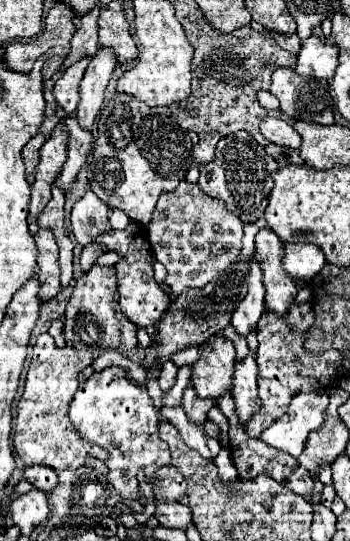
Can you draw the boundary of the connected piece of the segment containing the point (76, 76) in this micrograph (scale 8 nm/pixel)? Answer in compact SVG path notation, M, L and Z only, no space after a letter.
M85 57L79 63L73 63L69 69L65 69L63 77L55 83L55 89L53 89L55 101L59 103L59 107L67 115L73 115L75 109L77 109L77 103L79 103L79 81L83 79L83 73L85 73L89 61L91 61L91 57Z

